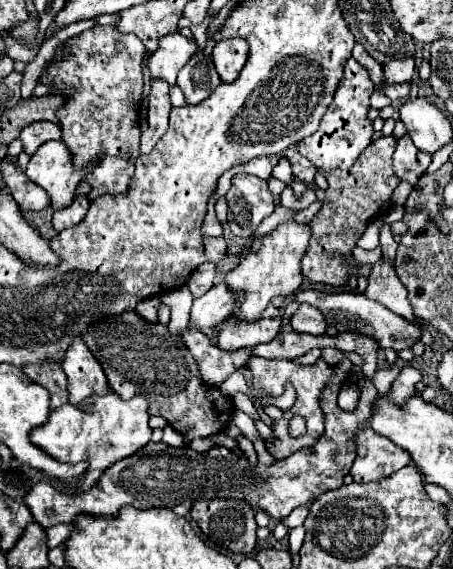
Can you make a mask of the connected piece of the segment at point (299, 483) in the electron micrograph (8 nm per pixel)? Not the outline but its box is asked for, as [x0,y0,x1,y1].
[24,358,378,528]

